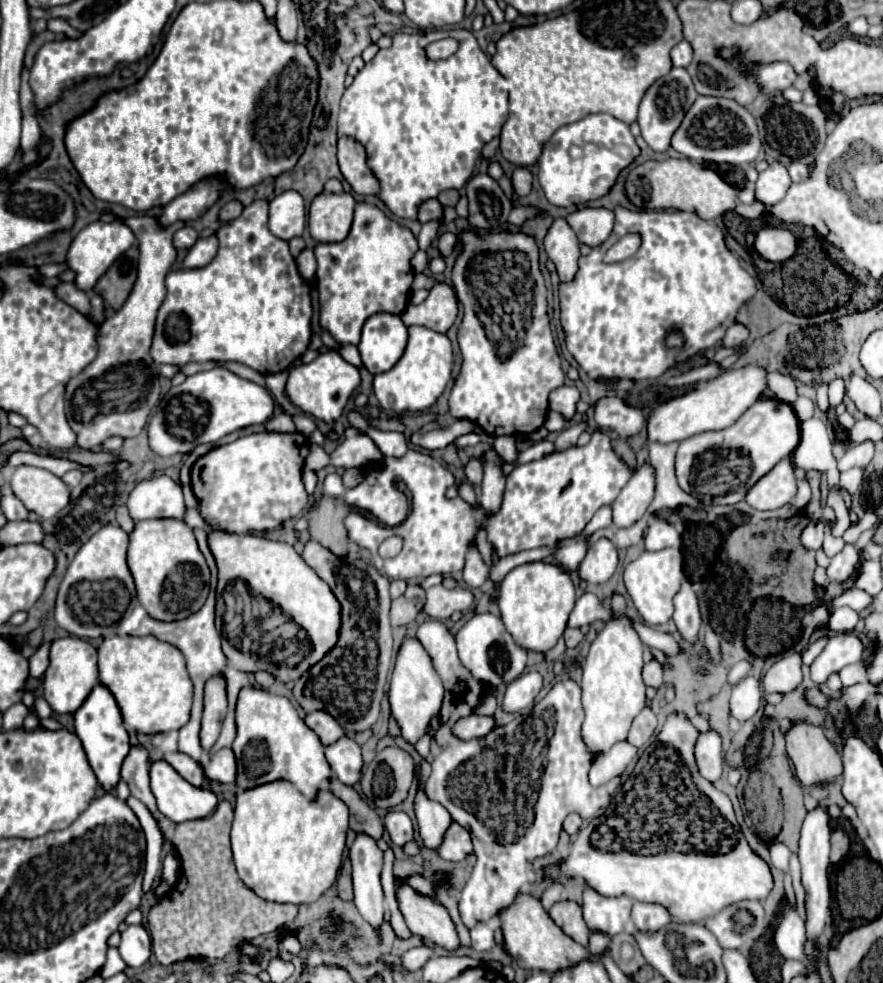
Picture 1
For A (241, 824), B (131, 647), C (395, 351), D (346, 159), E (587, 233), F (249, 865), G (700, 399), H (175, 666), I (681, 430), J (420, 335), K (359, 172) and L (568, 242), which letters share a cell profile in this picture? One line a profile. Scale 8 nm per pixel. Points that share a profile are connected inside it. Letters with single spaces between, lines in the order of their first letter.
A F
B H
C
D K
E
G I
J
L

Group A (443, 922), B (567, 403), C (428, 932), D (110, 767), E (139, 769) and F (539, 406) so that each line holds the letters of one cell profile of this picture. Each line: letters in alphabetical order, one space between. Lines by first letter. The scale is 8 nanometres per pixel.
A C
B
D
E
F

